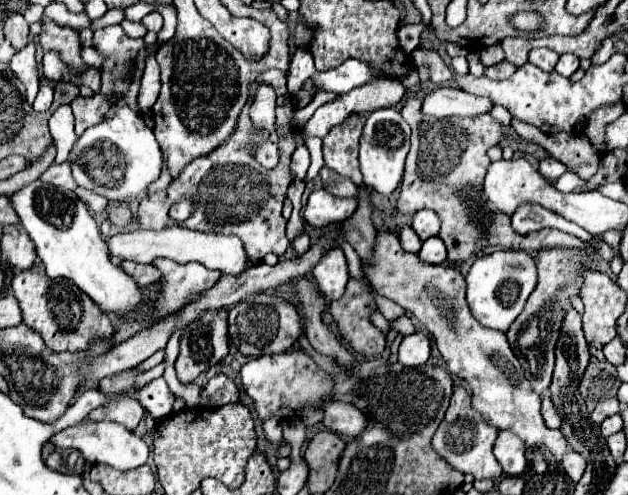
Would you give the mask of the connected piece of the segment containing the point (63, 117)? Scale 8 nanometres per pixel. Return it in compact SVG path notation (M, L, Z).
M69 104L59 106L51 120L49 120L49 130L53 134L55 140L55 148L57 148L57 156L55 156L55 164L61 164L67 160L77 136L73 132L73 112Z

